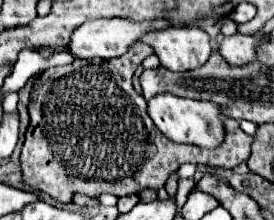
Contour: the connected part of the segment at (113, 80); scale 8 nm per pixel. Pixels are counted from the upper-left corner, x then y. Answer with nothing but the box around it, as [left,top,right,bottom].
[21,42,253,204]

